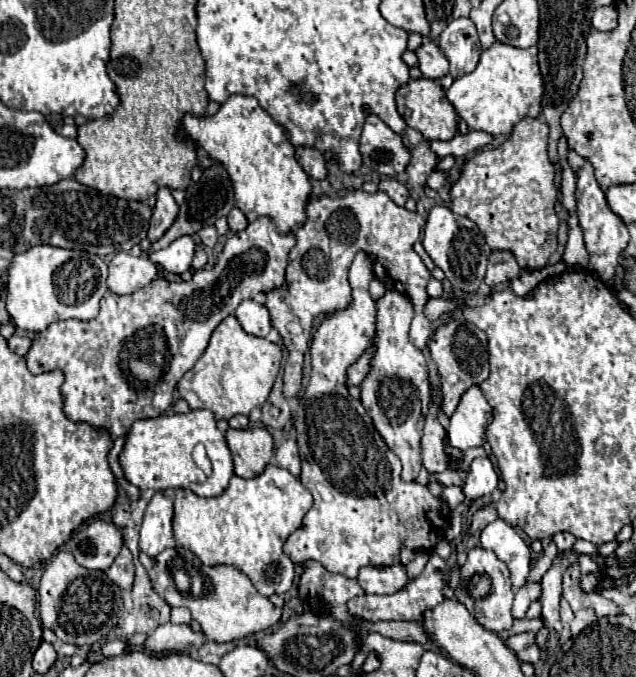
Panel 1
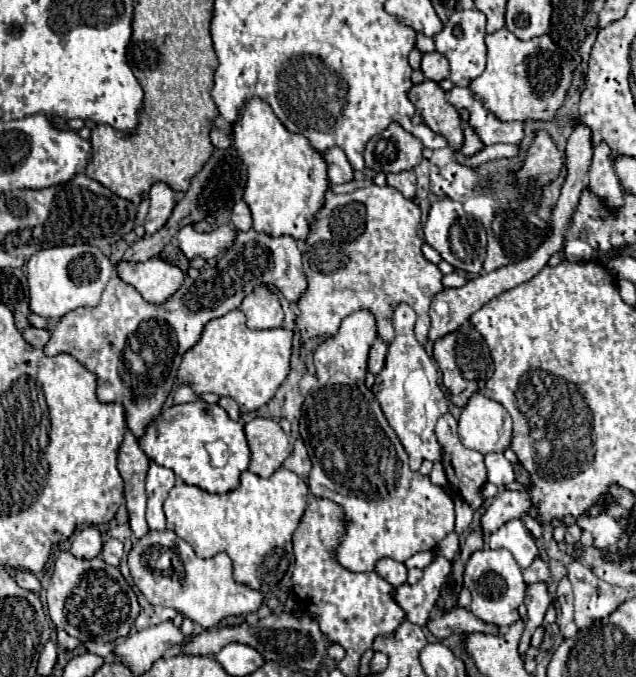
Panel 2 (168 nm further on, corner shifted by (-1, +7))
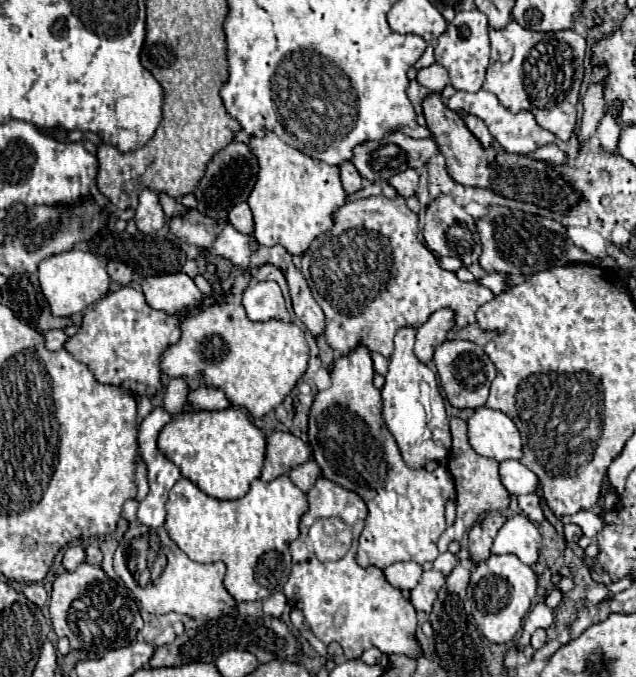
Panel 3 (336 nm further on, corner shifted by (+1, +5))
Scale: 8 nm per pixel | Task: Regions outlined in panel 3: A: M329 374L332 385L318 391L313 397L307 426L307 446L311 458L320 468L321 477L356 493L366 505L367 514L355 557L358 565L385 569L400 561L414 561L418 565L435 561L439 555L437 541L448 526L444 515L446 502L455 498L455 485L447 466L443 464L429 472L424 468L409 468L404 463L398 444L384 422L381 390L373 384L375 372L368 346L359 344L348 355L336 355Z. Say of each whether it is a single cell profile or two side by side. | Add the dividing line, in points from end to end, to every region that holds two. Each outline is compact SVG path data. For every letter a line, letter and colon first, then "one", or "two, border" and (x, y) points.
A: one

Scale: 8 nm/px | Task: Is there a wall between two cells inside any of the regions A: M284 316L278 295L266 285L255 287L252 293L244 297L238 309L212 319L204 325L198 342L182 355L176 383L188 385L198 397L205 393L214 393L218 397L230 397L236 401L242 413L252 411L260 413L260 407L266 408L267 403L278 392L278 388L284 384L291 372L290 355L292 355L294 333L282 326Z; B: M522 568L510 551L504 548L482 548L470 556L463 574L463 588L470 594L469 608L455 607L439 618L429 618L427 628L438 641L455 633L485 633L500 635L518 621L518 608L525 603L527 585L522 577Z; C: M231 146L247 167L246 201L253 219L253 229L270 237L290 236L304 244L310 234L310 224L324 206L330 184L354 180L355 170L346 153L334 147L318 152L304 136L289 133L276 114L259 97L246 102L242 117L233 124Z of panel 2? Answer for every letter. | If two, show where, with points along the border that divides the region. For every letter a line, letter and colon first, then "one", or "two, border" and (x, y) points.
A: two, border (239, 307), (245, 315), (246, 324), (252, 329), (282, 327)
B: two, border (469, 608), (475, 616), (484, 622), (495, 624), (503, 629)
C: two, border (322, 152), (321, 154), (327, 164), (327, 179), (330, 183)

